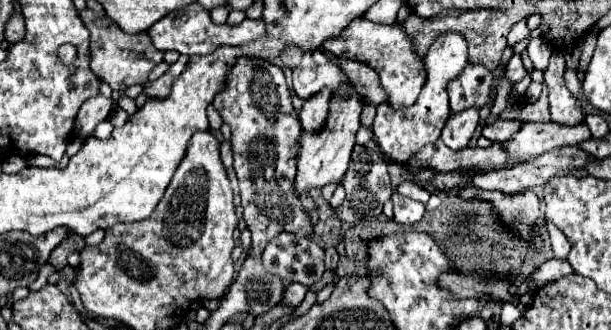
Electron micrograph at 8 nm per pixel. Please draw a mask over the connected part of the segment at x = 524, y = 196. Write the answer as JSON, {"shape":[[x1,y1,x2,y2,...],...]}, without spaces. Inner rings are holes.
{"shape":[[471,185,471,187,465,187,459,195,465,199,467,197,483,197,483,199,491,201,495,211,507,225,511,225,515,231,519,231,521,237,525,237,529,241,533,239,531,227,535,225,535,219,541,215,539,199,533,191,521,191,515,195,483,193,481,189,473,189,473,185]]}

